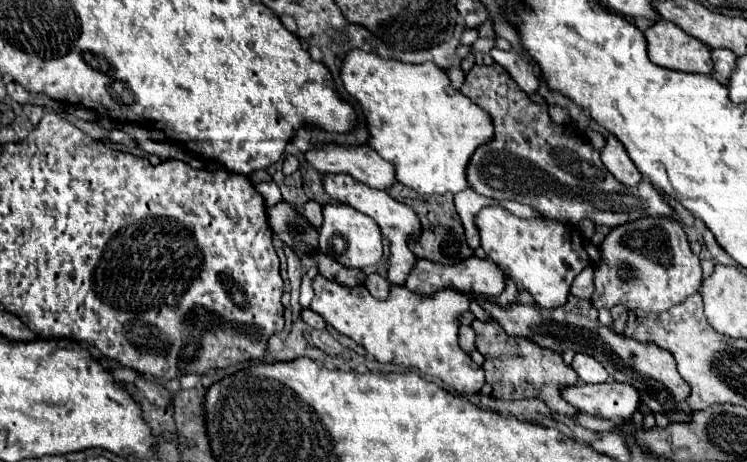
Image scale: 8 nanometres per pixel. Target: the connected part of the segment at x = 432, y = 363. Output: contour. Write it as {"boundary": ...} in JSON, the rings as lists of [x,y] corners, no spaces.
{"boundary":[[[317,274],[313,278],[315,312],[325,318],[337,332],[361,344],[377,362],[411,366],[425,376],[441,378],[461,394],[479,392],[485,384],[483,368],[473,364],[457,342],[457,316],[469,308],[469,296],[451,290],[439,290],[431,298],[415,296],[403,286],[393,286],[387,300],[377,300],[365,286],[343,286]]]}

